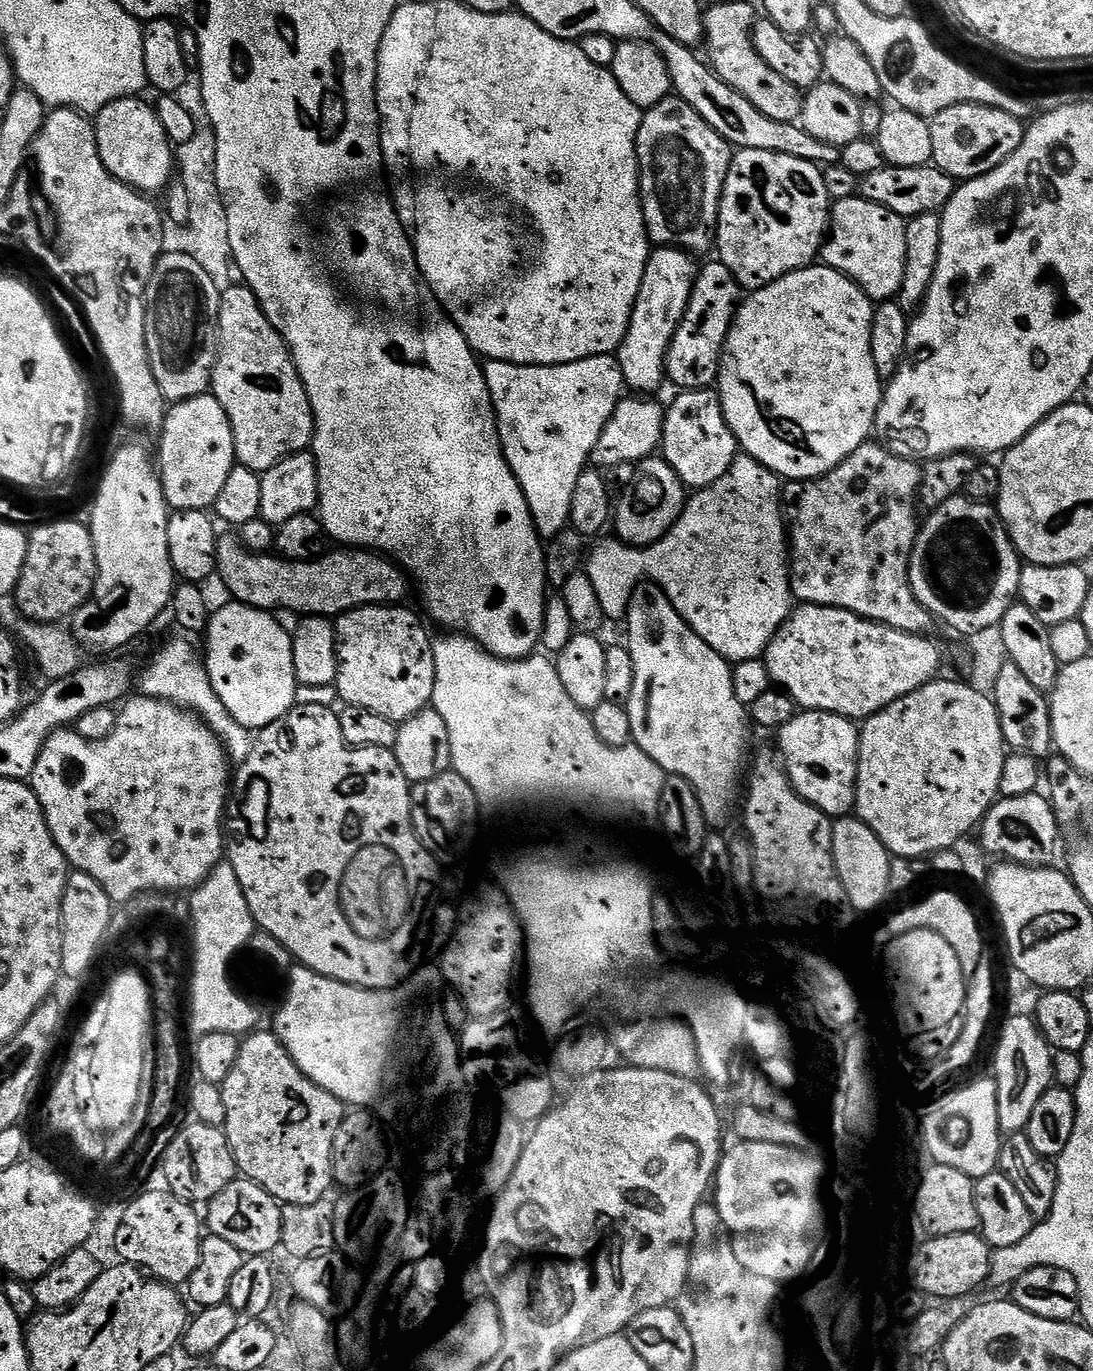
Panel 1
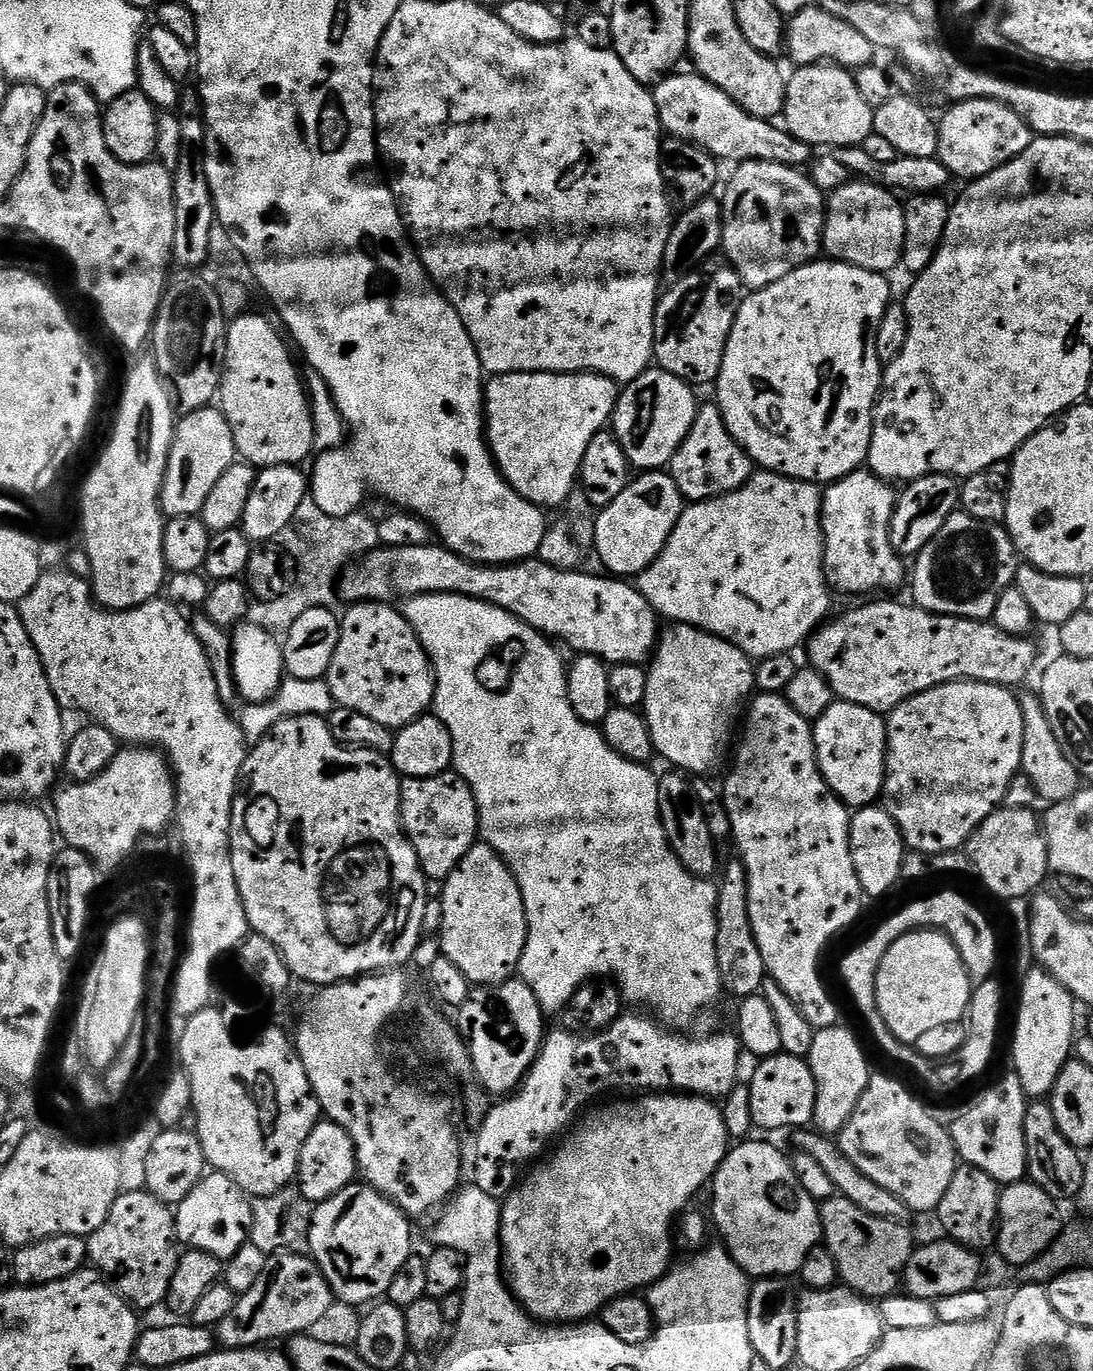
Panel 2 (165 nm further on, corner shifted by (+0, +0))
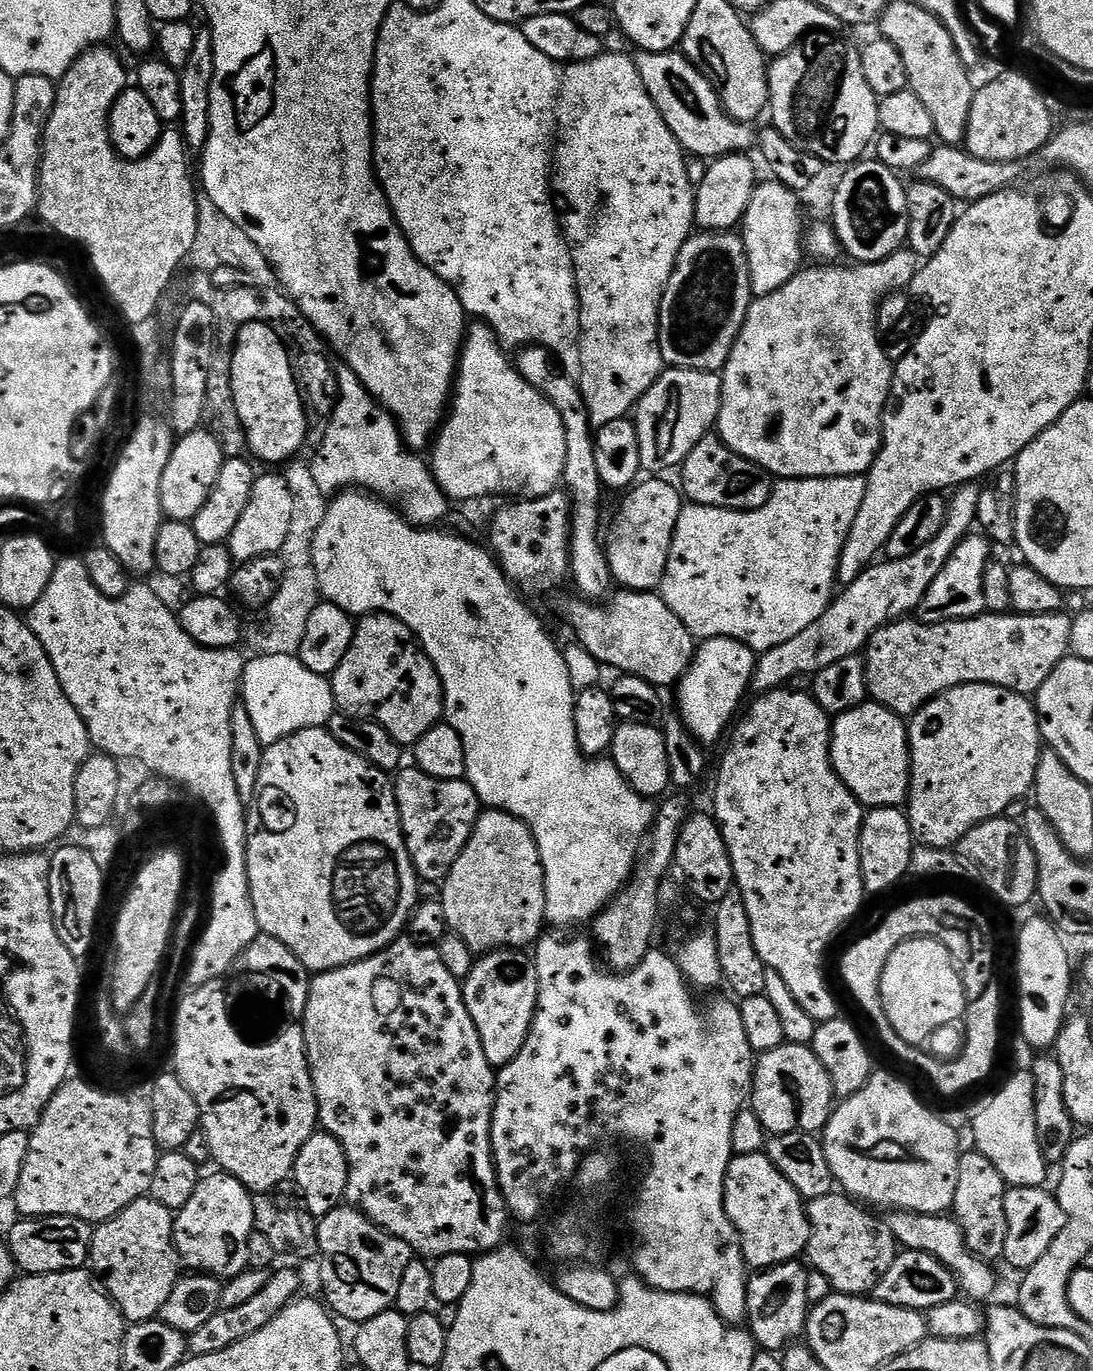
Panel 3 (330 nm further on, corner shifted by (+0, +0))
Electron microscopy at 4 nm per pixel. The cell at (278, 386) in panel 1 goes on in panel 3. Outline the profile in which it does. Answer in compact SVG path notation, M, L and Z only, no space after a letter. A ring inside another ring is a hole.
M244 324L230 353L234 402L238 418L245 428L251 455L257 461L265 460L268 466L291 461L308 436L310 421L304 413L284 343L274 330L270 330L270 326Z

